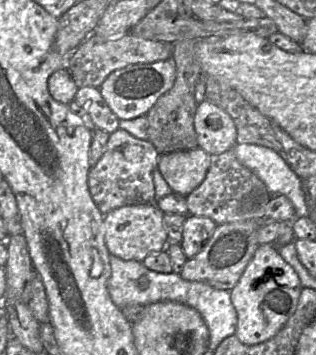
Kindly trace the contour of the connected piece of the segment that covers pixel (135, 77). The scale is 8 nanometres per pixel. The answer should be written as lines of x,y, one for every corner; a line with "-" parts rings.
172,58
149,64
133,64
112,72
99,87
107,105
119,120
144,116
174,85
176,64

